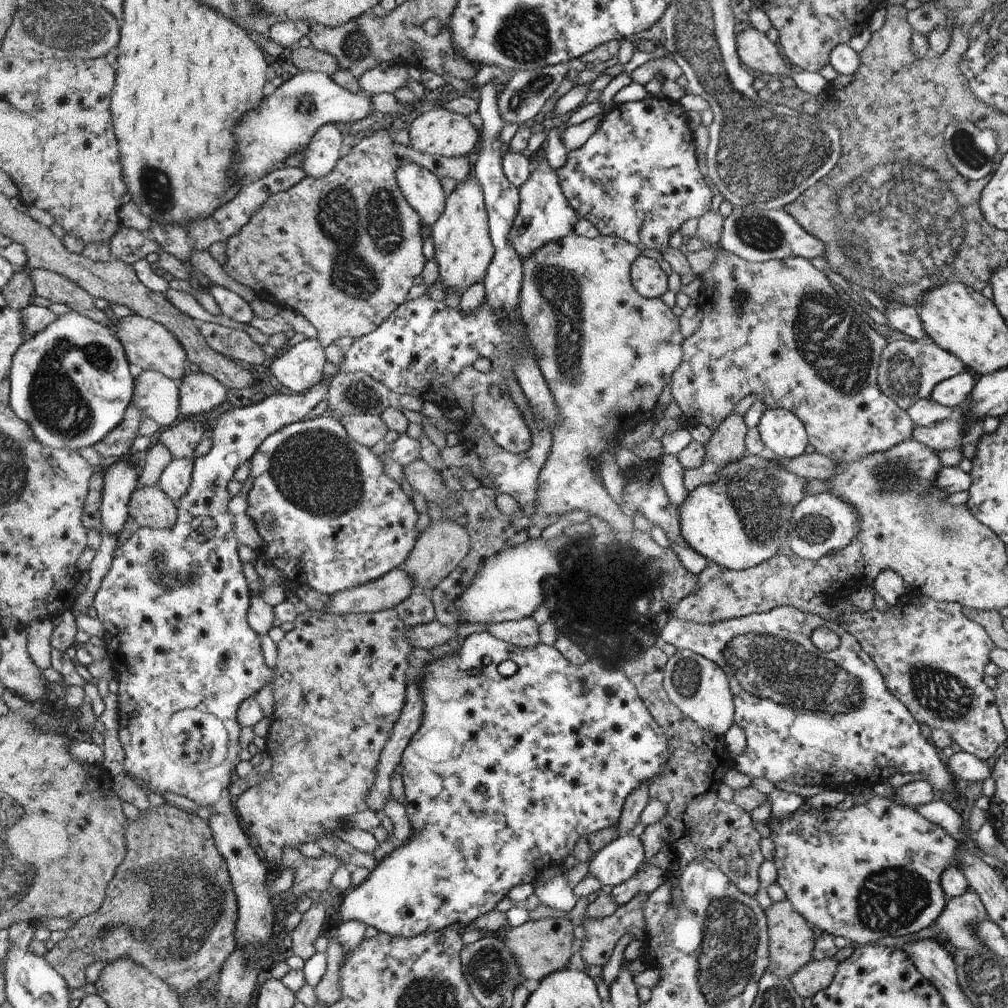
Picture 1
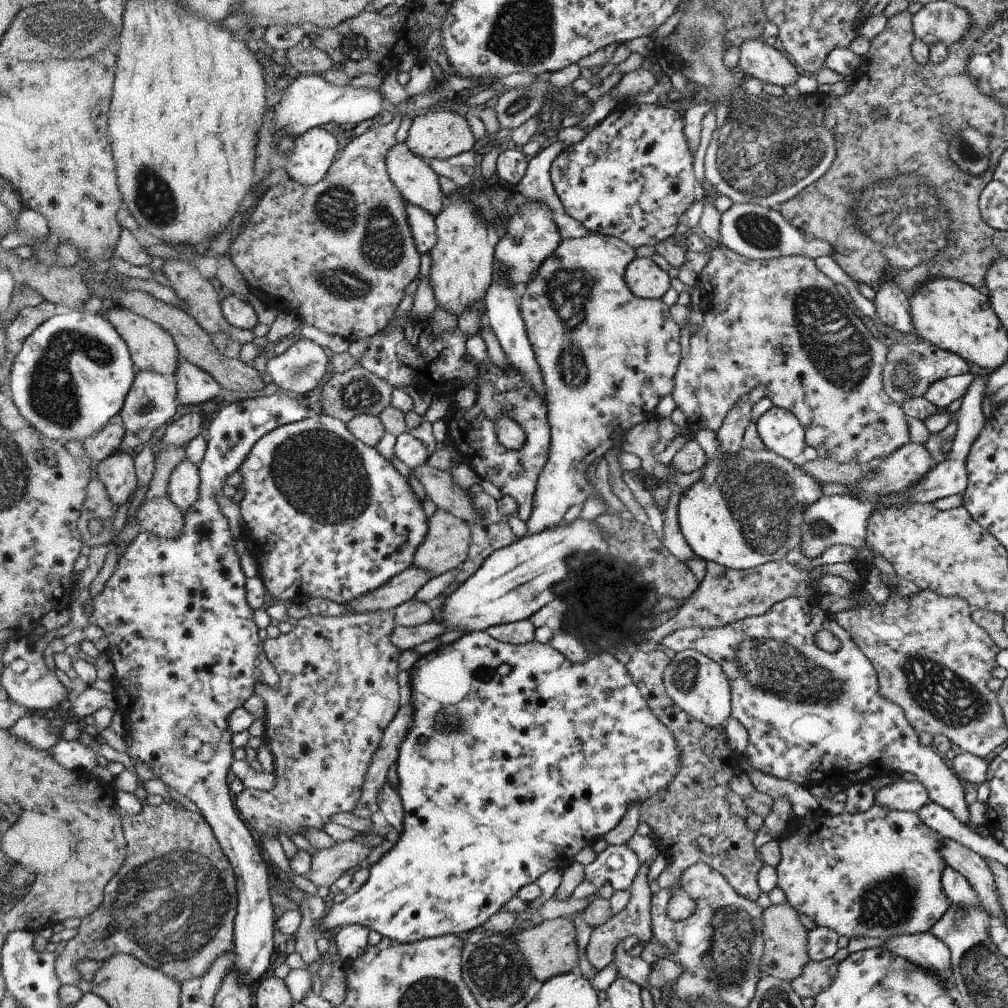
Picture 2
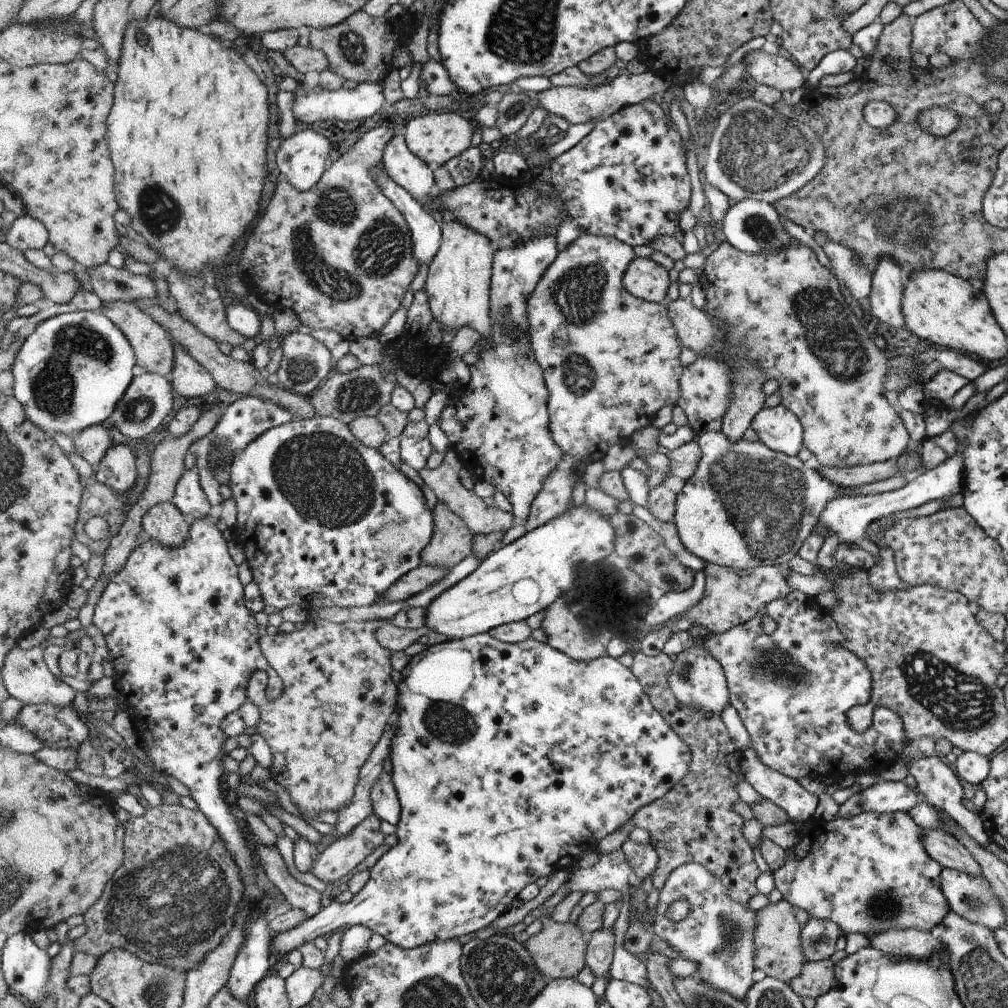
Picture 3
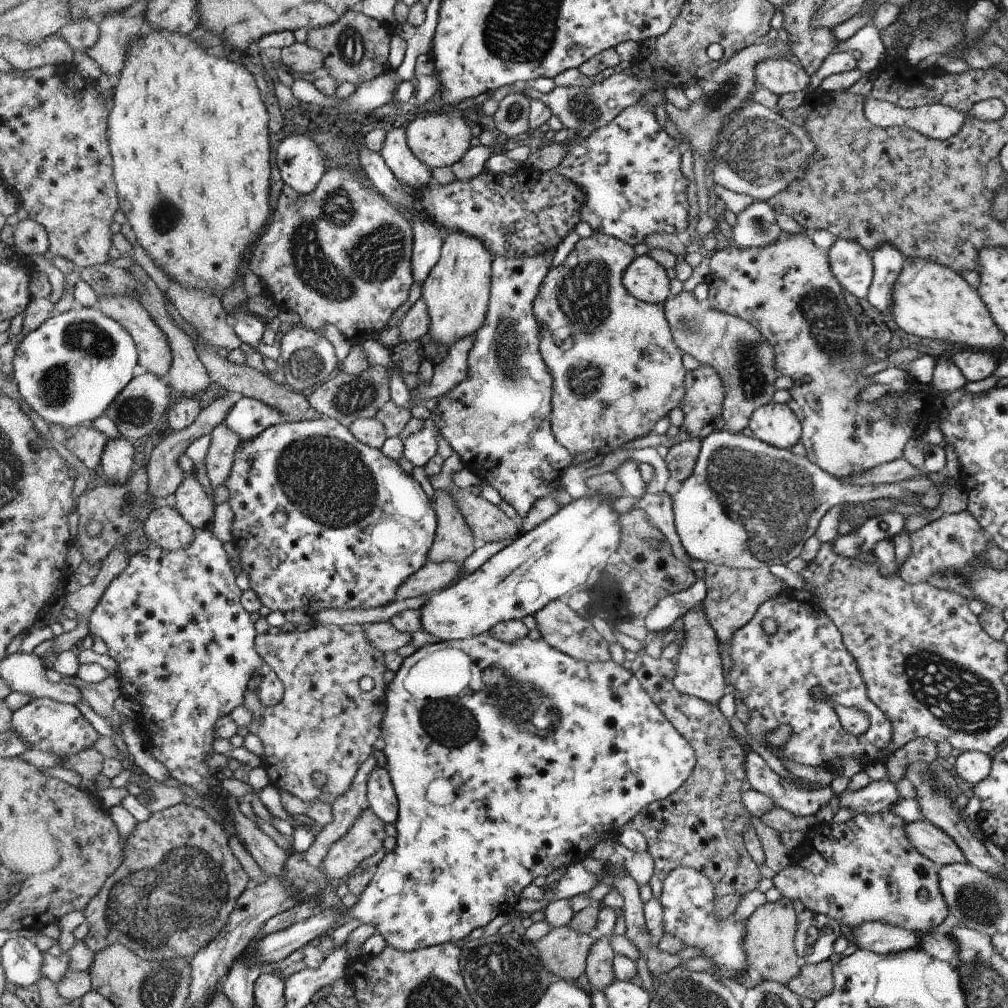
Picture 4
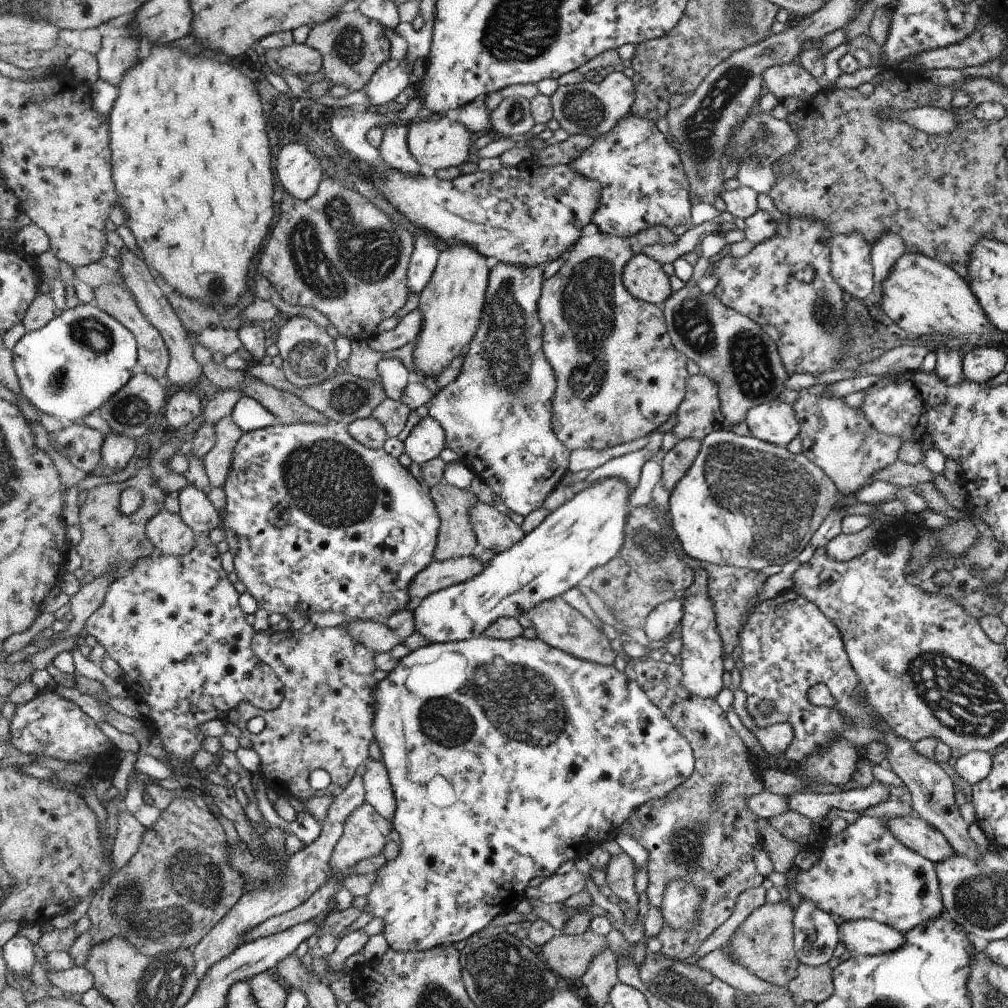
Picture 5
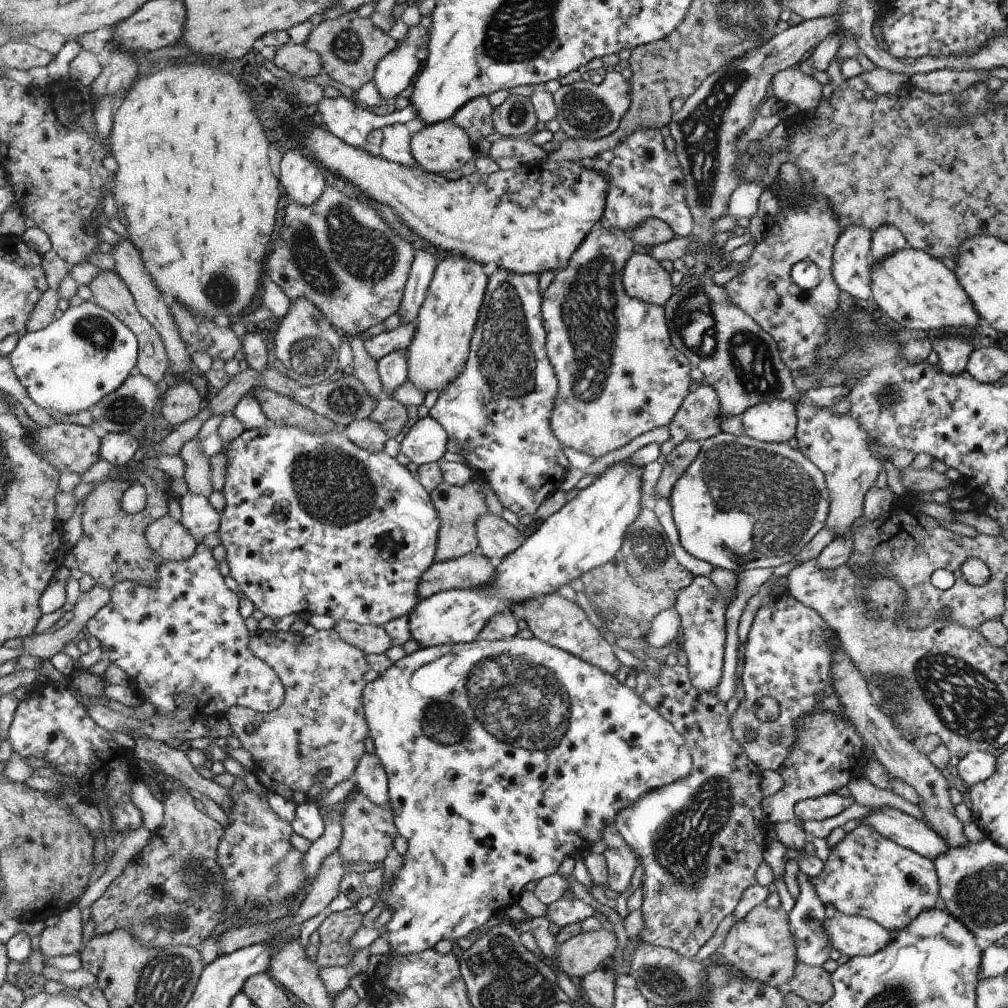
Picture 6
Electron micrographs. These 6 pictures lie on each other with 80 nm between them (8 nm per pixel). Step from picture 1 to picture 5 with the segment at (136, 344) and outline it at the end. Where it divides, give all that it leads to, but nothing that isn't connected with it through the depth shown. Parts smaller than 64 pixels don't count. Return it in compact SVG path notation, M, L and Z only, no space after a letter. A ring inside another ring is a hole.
M104 284L104 286L98 286L98 288L94 290L94 295L94 304L98 309L102 309L108 313L109 316L120 321L125 328L128 328L130 332L133 333L133 336L137 337L138 353L140 354L138 365L141 372L146 372L150 374L150 376L154 376L156 380L165 379L168 376L170 363L169 348L161 336L161 333L154 328L149 318L138 308L137 300L133 294L130 293L130 290L121 284Z

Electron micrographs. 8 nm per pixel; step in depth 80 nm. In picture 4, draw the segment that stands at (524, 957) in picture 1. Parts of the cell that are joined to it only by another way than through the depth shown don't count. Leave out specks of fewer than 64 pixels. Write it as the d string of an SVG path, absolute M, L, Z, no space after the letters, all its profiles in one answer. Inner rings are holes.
M569 925L554 927L546 936L537 942L529 943L529 947L538 957L540 964L552 975L560 976L563 980L574 980L575 982L585 974L588 967L589 953L593 949L596 940L590 934L578 933Z

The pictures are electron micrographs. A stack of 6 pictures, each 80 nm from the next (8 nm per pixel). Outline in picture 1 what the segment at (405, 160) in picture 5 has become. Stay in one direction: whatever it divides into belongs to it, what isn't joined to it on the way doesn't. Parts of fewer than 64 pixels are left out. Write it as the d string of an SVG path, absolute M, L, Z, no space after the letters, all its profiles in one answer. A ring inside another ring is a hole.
M402 161L396 170L397 183L405 199L417 209L423 223L429 230L425 242L426 260L434 259L434 245L432 241L431 226L440 218L445 209L447 194L441 185L441 179L427 168L414 161Z

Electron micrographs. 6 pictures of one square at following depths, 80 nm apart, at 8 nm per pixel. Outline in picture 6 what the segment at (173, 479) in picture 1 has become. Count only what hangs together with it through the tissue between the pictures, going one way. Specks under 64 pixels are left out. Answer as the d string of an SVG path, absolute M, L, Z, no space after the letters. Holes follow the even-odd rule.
M188 492L178 499L182 507L181 524L193 534L197 543L202 543L208 534L217 533L221 514L211 506L206 496Z

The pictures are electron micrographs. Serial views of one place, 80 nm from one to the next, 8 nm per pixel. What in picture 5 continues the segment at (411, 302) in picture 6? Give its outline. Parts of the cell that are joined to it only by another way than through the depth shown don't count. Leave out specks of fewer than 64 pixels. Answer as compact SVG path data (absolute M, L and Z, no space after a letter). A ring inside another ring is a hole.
M430 233L418 236L408 272L411 294L420 295L426 284L430 282L440 255L440 250L435 246L436 243L437 239Z

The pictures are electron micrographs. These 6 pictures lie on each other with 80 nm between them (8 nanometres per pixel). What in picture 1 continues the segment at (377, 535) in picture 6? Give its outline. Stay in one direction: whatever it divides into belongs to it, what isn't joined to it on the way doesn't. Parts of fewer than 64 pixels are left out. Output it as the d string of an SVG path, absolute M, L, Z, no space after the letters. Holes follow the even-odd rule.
M319 415L314 419L305 420L286 425L276 432L273 432L257 451L249 458L247 466L249 468L249 476L252 478L252 488L247 497L246 514L252 520L255 529L262 538L262 550L266 554L266 558L273 562L273 568L280 571L286 578L284 580L285 588L298 590L301 587L307 591L312 588L320 594L326 594L330 598L344 591L350 591L356 587L362 587L366 583L376 581L376 578L383 578L390 570L397 570L398 566L407 560L417 544L418 538L418 512L412 504L412 500L408 498L408 494L400 488L400 484L390 478L384 470L382 460L370 450L366 445L354 440L347 432L345 425L341 421L331 416ZM284 558L284 564L276 564L276 559Z

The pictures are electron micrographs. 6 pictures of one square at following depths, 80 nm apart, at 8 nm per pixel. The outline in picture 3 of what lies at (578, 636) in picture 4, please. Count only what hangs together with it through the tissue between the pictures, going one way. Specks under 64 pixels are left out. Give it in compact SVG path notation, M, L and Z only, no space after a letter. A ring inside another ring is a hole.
M558 599L544 610L541 629L546 633L549 645L565 652L575 661L590 662L608 655L602 638L593 636L590 628Z

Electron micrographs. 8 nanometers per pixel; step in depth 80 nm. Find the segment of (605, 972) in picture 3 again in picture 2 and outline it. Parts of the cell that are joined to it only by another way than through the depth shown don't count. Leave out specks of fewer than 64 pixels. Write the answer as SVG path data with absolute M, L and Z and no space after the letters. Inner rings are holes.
M643 864L636 872L629 892L631 897L629 898L627 908L621 913L612 916L608 919L608 922L598 925L593 928L590 936L590 940L586 947L586 958L596 970L602 970L606 968L614 958L614 949L618 946L618 942L624 940L627 936L635 934L638 939L648 943L653 937L651 929L651 888L647 880L649 873L649 864Z

